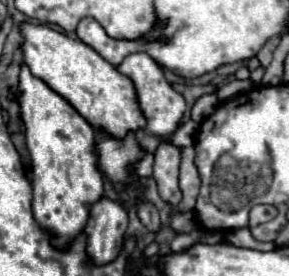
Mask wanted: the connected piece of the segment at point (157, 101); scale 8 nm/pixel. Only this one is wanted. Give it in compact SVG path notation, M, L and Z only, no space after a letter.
M136 52L136 54L130 54L124 58L124 62L118 66L118 70L128 76L132 82L134 82L134 88L136 88L136 100L138 100L138 106L146 118L146 128L142 128L140 132L148 134L148 136L158 136L160 140L164 140L166 136L170 136L178 126L180 126L180 120L182 120L182 114L186 110L186 102L182 98L182 94L178 94L164 78L164 72L162 68L144 52Z

